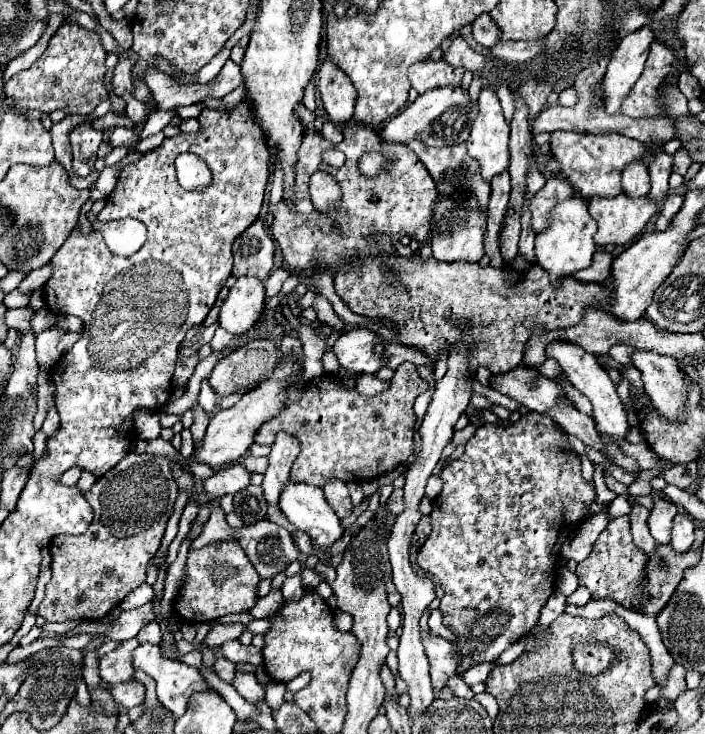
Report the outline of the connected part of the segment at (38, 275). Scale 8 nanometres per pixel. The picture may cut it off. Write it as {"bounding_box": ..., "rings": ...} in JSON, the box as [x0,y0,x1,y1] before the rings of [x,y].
{"bounding_box":[19,265,51,293],"rings":[[[45,265],[45,267],[41,267],[41,269],[37,269],[37,271],[31,271],[21,283],[19,283],[19,291],[23,291],[23,293],[31,293],[31,291],[37,291],[37,289],[41,289],[45,283],[47,283],[47,279],[51,277],[51,265]]]}

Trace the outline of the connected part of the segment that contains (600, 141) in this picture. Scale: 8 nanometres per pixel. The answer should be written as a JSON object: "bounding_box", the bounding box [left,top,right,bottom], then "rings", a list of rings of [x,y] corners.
{"bounding_box":[551,131,647,201],"rings":[[[571,131],[551,133],[551,155],[553,159],[557,159],[563,177],[577,189],[577,193],[585,201],[593,197],[619,195],[623,167],[635,159],[643,159],[645,153],[647,147],[643,143],[617,133],[607,133],[607,135],[589,135]]]}

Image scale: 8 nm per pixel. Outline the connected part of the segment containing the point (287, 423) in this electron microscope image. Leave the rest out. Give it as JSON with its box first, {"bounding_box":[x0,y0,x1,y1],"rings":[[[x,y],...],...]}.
{"bounding_box":[255,363,429,487],"rings":[[[401,363],[401,367],[397,367],[395,375],[389,381],[389,387],[373,397],[365,397],[355,387],[343,385],[339,375],[323,373],[309,381],[309,385],[303,389],[301,401],[285,401],[281,413],[275,415],[273,419],[265,421],[257,429],[255,443],[271,445],[279,431],[293,435],[299,441],[301,451],[291,467],[289,477],[297,483],[309,483],[309,485],[323,487],[325,479],[329,479],[329,477],[337,477],[345,483],[373,481],[373,479],[387,475],[389,471],[397,469],[413,455],[413,431],[415,431],[413,403],[415,403],[417,395],[421,395],[427,389],[429,389],[429,383],[419,375],[419,371],[413,363]]]}

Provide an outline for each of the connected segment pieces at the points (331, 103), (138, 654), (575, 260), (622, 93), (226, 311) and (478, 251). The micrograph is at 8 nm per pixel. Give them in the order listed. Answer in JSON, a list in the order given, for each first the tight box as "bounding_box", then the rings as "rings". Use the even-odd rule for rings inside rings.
[{"bounding_box":[317,53,357,123],"rings":[[[325,53],[317,73],[317,91],[333,123],[347,123],[353,117],[357,91],[347,75]]]},{"bounding_box":[133,645,209,717],"rings":[[[139,645],[139,647],[133,651],[133,667],[135,667],[135,669],[143,669],[149,677],[155,679],[159,701],[161,701],[175,717],[181,717],[181,715],[185,713],[191,695],[209,691],[209,685],[207,685],[207,681],[205,681],[205,677],[201,675],[199,669],[189,667],[189,665],[185,665],[185,663],[181,663],[181,661],[175,661],[175,659],[165,659],[165,657],[161,657],[159,645]]]},{"bounding_box":[535,195,597,283],"rings":[[[573,195],[553,207],[549,213],[549,227],[547,231],[537,233],[535,237],[535,257],[537,265],[549,271],[551,281],[555,283],[561,277],[567,277],[579,269],[589,267],[593,253],[595,253],[595,243],[593,243],[593,233],[597,231],[597,223],[591,219],[587,211],[587,203],[579,197]]]},{"bounding_box":[603,27,653,113],"rings":[[[641,27],[635,33],[629,33],[613,51],[603,77],[603,103],[607,113],[619,113],[623,99],[629,95],[631,87],[643,73],[643,65],[649,55],[649,45],[653,33],[649,27]]]},{"bounding_box":[219,275,265,335],"rings":[[[243,275],[229,289],[229,295],[219,313],[219,325],[233,335],[241,335],[257,323],[263,305],[265,305],[263,281],[251,275]]]},{"bounding_box":[431,197,487,263],"rings":[[[441,197],[439,203],[433,209],[431,217],[431,247],[433,247],[433,257],[437,261],[469,261],[477,263],[485,251],[483,251],[483,233],[485,233],[485,221],[487,217],[471,211],[477,207],[477,201],[463,201],[457,203],[449,197]]]}]

